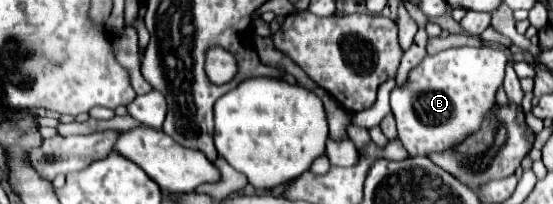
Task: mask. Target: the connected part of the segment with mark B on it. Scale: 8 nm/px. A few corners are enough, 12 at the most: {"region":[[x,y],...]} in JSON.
{"region":[[448,48],[390,94],[410,156],[480,128],[506,54]]}

